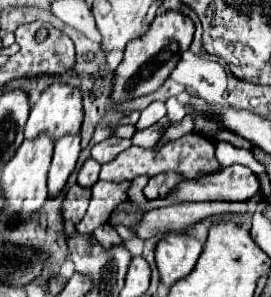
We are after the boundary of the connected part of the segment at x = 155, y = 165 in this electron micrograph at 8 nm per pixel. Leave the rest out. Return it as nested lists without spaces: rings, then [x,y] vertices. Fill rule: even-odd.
[[[188,133],[176,141],[166,143],[158,153],[154,149],[142,149],[142,147],[128,147],[126,151],[122,151],[118,155],[118,159],[112,159],[110,163],[102,165],[100,171],[100,179],[102,181],[124,181],[124,179],[136,179],[138,175],[158,175],[164,171],[174,171],[174,173],[182,173],[188,179],[194,179],[198,173],[214,173],[218,171],[220,165],[214,157],[214,145],[210,139],[198,135],[198,133]]]

